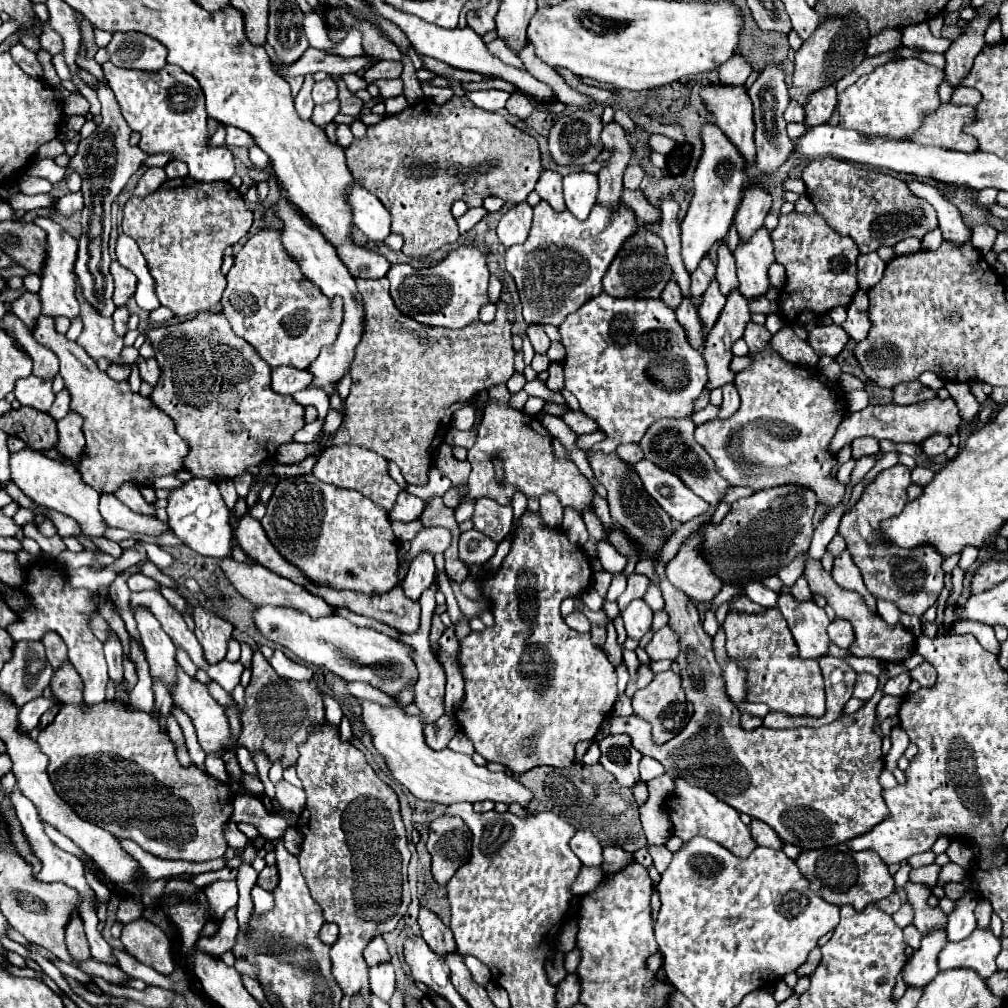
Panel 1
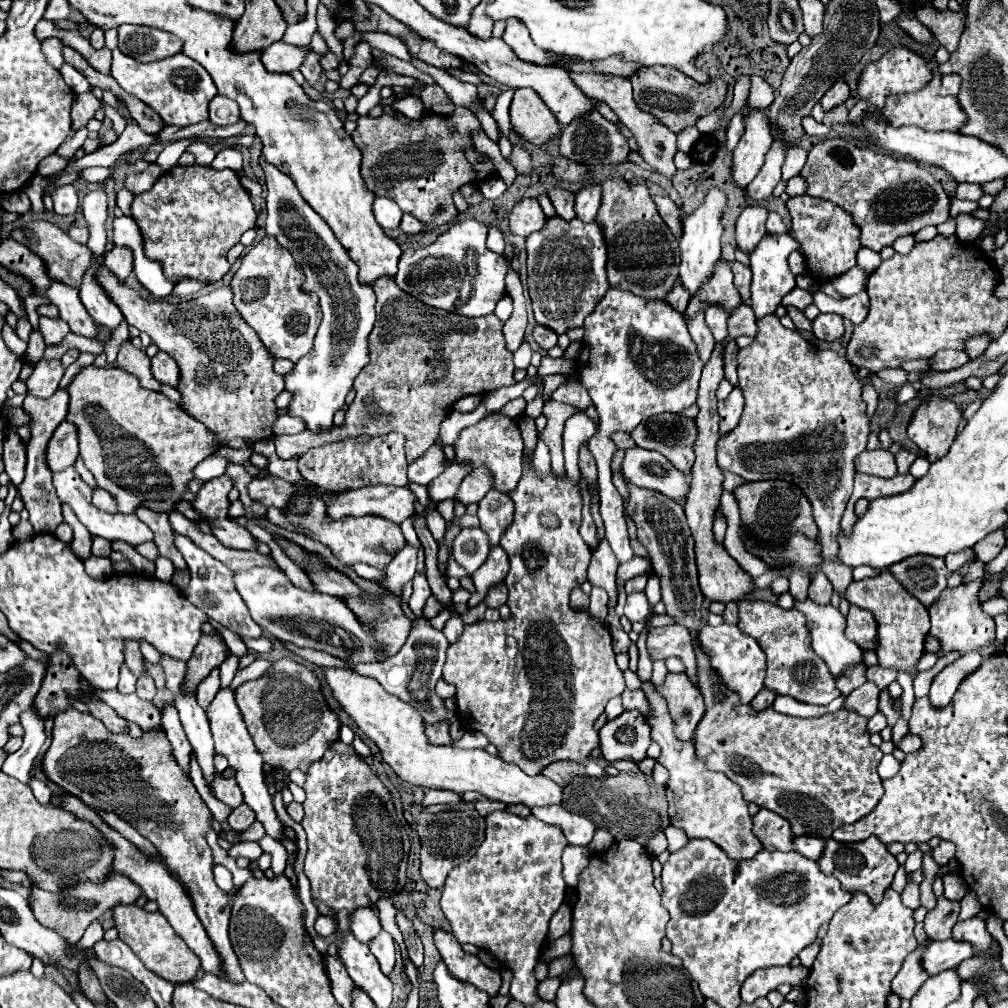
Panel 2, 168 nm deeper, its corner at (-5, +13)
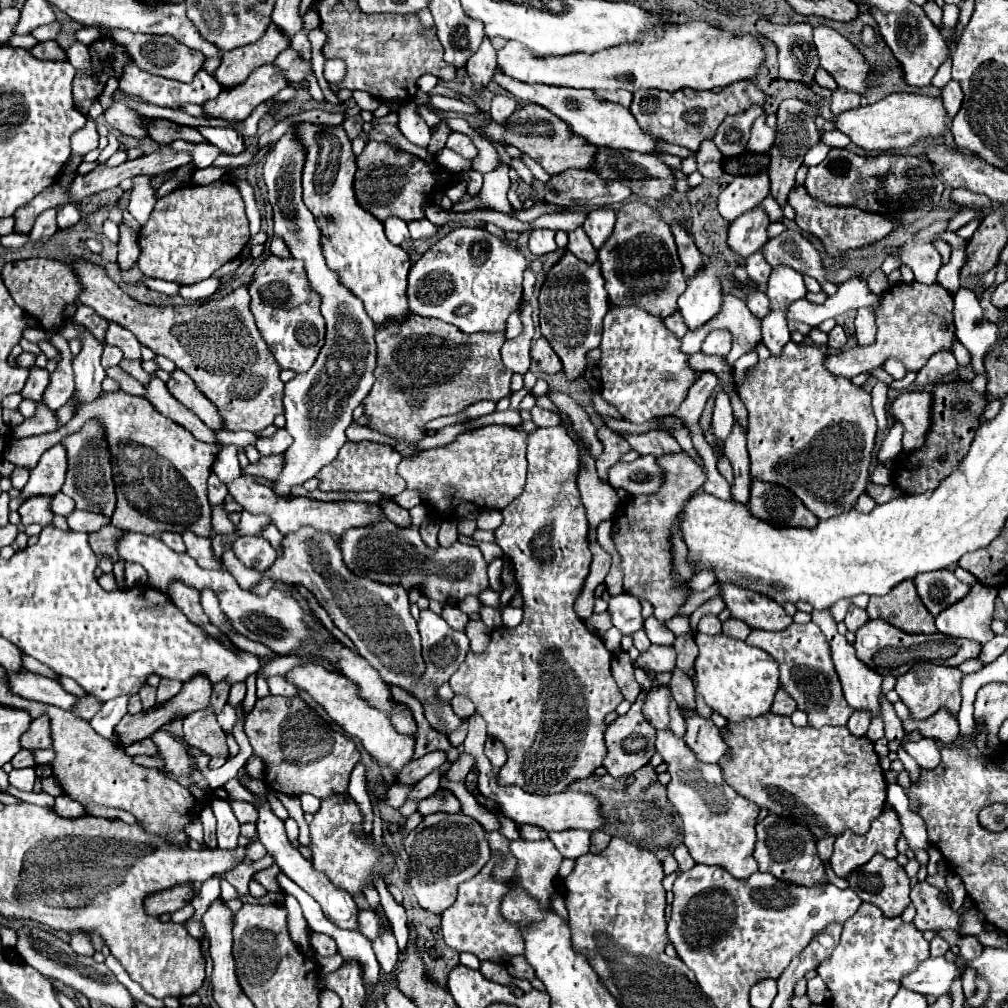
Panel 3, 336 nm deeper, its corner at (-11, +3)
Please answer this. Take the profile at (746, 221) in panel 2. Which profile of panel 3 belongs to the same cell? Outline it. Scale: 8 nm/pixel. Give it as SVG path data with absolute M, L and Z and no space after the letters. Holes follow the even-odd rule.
M758 250L750 258L746 258L746 272L752 282L756 282L758 286L766 286L772 268L766 266L766 260L762 258L762 252Z

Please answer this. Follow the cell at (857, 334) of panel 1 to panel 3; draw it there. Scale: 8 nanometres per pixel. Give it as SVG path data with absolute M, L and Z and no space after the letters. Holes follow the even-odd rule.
M868 308L858 310L858 316L856 316L854 326L856 326L858 346L874 344L874 340L876 340L876 322L874 322L874 314Z

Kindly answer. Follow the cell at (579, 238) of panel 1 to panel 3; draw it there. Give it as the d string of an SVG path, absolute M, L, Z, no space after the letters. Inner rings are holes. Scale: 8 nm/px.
M566 252L566 256L552 266L540 290L540 330L562 360L562 370L568 382L584 376L588 366L586 354L600 346L602 320L608 310L610 302L598 264L586 266L584 262L578 262L574 254Z

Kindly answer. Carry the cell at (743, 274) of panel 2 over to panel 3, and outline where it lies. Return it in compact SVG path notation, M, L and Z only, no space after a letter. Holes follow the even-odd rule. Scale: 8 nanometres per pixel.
M756 290L754 294L748 294L748 308L750 312L756 316L756 318L766 318L770 314L770 302L768 302L768 296L764 294L764 290Z

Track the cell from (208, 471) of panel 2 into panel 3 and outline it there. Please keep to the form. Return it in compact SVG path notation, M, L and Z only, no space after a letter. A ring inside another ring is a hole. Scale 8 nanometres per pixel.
M224 446L224 450L218 452L218 458L216 458L212 470L218 474L218 478L222 482L230 482L232 478L238 478L242 474L236 452L238 452L238 446Z

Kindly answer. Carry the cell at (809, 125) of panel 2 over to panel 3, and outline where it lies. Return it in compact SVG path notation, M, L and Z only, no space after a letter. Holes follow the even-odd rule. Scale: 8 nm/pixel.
M832 130L832 132L826 132L820 136L826 144L830 144L832 148L846 148L850 144L850 138L846 138L842 132L838 130Z

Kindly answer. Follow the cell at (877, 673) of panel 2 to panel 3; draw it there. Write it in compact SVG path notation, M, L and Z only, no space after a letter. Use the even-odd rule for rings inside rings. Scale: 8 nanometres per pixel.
M882 694L882 716L884 716L884 726L886 726L886 740L902 740L904 730L902 730L900 718L896 716L892 704L886 700L884 694Z

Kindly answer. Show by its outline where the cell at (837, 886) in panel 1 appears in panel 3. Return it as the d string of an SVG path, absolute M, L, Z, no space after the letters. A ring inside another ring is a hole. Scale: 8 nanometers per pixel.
M876 854L868 864L854 870L848 878L850 888L862 898L878 906L884 916L902 916L910 904L910 880L896 860Z

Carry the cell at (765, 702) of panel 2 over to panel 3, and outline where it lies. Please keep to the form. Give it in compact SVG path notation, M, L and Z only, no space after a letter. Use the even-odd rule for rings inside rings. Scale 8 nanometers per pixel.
M778 690L776 698L774 698L774 706L772 706L772 714L782 714L782 716L790 716L796 710L796 702L790 694L786 694L786 690Z

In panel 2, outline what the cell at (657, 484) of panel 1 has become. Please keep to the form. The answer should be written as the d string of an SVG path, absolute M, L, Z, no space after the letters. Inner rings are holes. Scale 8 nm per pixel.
M640 446L626 450L622 476L632 480L636 486L652 488L672 500L682 500L690 492L690 482L680 470L660 456L660 452L644 450Z

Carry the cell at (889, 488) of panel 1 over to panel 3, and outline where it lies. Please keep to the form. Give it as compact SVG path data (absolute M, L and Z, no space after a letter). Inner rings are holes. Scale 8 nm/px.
M936 570L930 574L918 574L914 582L924 606L934 616L946 610L946 606L952 606L964 596L968 596L968 592L972 590L972 586L960 582L952 570Z

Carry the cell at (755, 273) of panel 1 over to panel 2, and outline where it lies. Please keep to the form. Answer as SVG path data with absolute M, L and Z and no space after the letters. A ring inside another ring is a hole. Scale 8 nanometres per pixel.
M766 234L760 240L760 244L750 252L750 268L752 268L752 284L750 284L752 298L750 298L750 304L752 304L756 318L766 316L766 314L774 314L780 300L796 286L794 274L790 272L788 262L786 262L788 254L796 248L798 248L798 244L794 242L794 238L790 234L782 234L782 236Z

